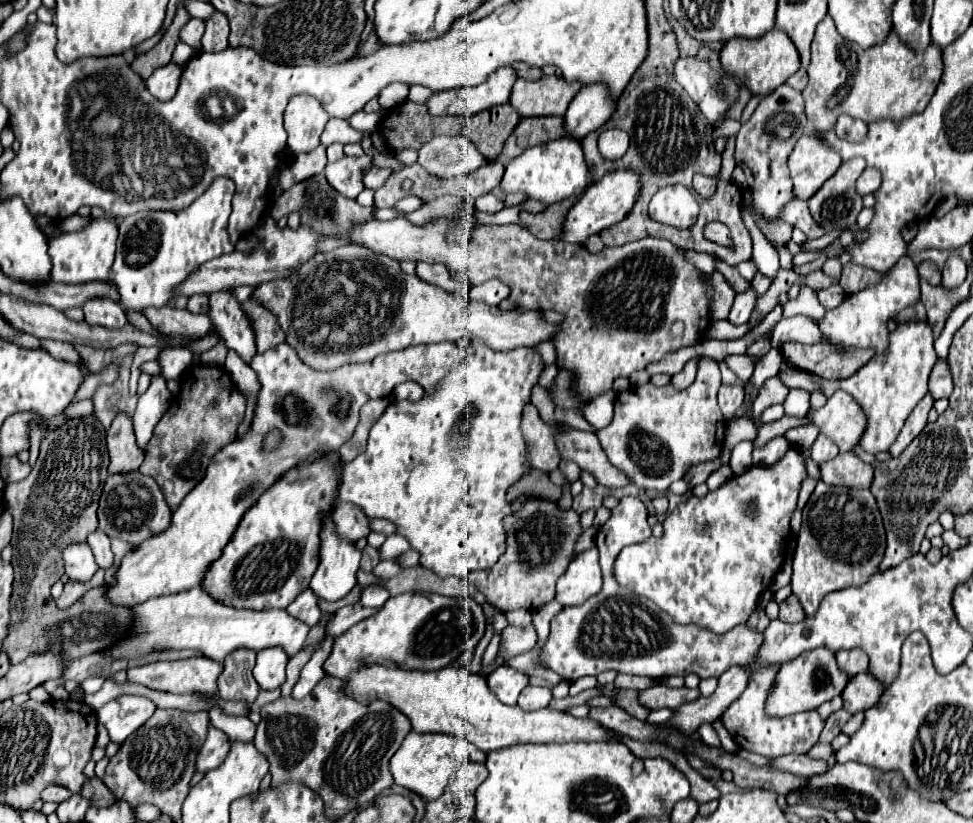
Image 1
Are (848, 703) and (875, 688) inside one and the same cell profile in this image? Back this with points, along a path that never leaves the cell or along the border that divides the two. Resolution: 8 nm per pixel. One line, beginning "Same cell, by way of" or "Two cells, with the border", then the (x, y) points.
Same cell, by way of (861, 693)

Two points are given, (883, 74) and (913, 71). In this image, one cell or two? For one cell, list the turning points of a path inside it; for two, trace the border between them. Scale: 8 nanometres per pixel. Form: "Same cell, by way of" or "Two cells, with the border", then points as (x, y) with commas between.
Same cell, by way of (899, 78)

